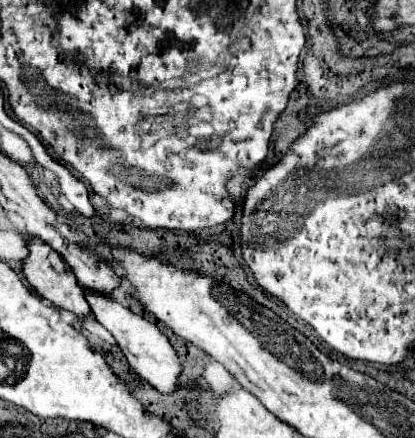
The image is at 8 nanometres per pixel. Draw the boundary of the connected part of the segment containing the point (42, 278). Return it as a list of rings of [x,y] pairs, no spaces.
[[[31,239],[27,247],[29,247],[29,257],[25,259],[23,273],[25,273],[25,277],[29,279],[29,283],[35,287],[35,291],[37,291],[43,299],[51,301],[55,307],[67,309],[67,311],[75,313],[75,317],[77,317],[79,321],[83,321],[85,317],[89,317],[89,315],[91,315],[91,307],[89,307],[89,303],[87,303],[87,299],[85,299],[85,289],[77,283],[73,271],[67,269],[67,267],[65,267],[63,271],[57,269],[55,263],[51,261],[51,255],[53,255],[55,251],[53,251],[49,245],[45,245],[43,241]]]

